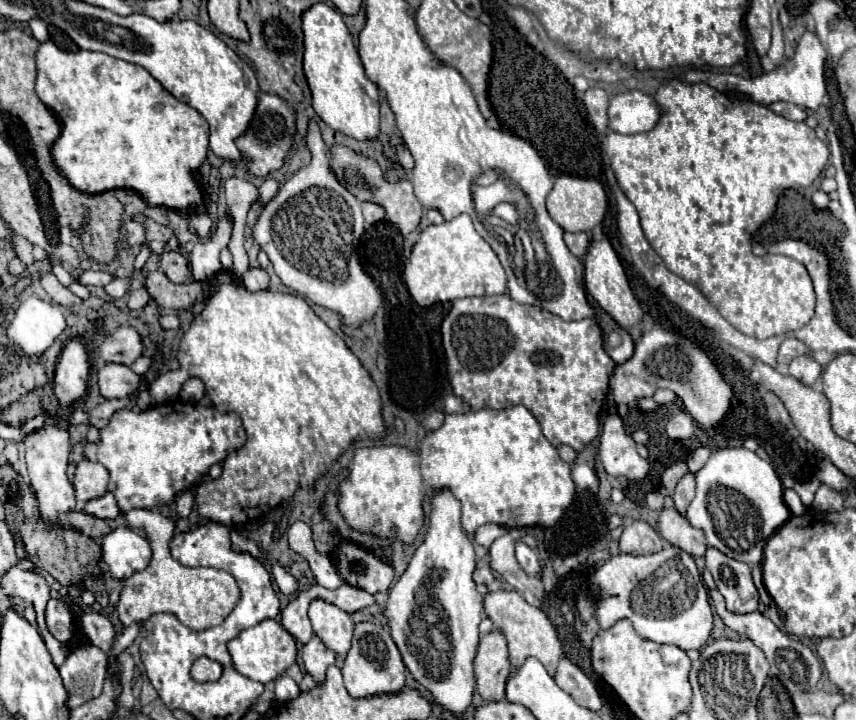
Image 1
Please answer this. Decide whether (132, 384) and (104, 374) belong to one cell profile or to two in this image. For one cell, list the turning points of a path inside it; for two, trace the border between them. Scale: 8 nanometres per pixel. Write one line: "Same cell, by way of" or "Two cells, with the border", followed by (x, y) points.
Same cell, by way of (133, 380)

